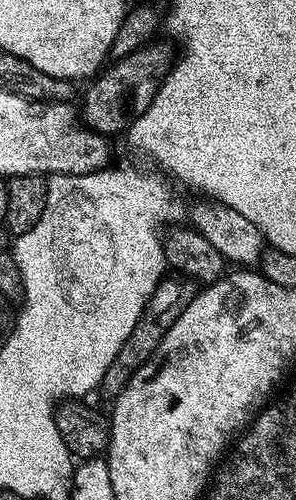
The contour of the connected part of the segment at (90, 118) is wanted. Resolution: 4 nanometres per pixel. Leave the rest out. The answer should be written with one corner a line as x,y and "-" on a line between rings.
157,43
139,48
121,60
113,60
88,85
90,88
85,92
85,105
79,108
84,127
100,132
106,138
113,138
116,132
124,133
129,125
134,124
144,114
147,106
151,106
161,81
165,79
171,67
168,50

